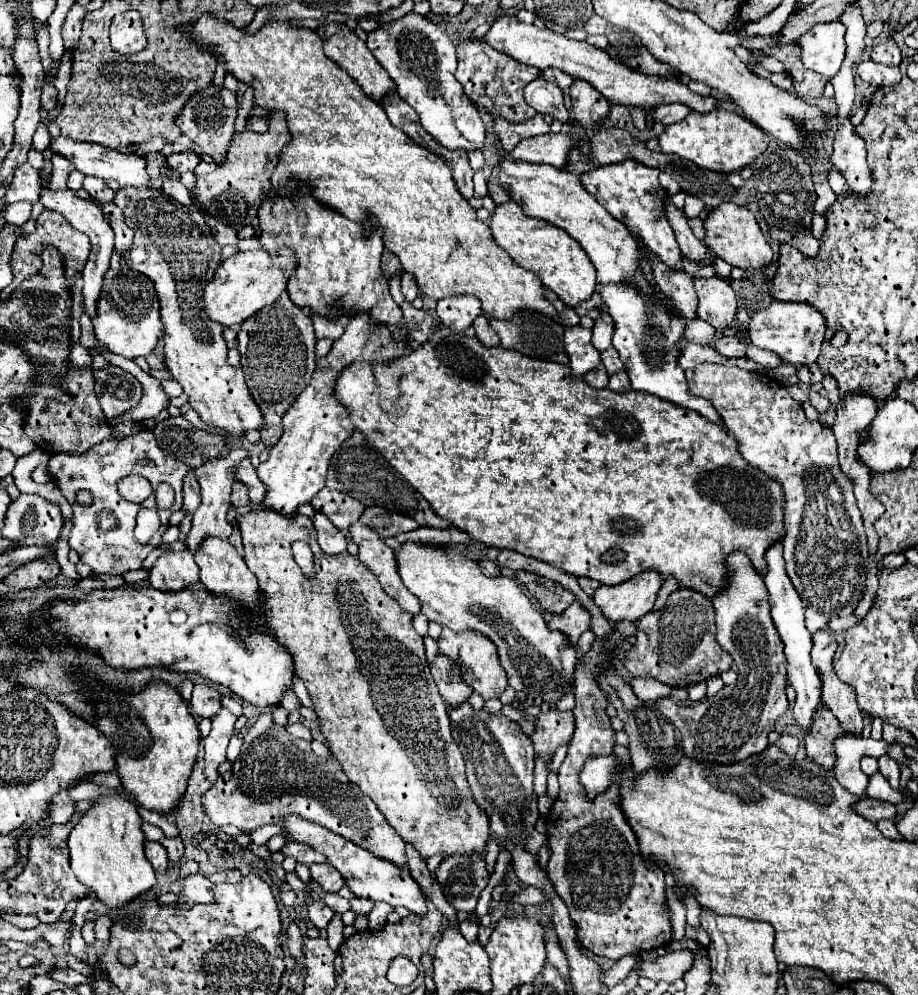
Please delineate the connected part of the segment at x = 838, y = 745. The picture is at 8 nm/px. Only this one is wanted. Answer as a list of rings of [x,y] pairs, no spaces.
[[[843,736],[835,742],[835,778],[841,782],[845,790],[849,790],[855,796],[865,796],[865,790],[869,783],[867,775],[861,775],[860,760],[867,756],[881,758],[887,754],[887,742],[885,740],[865,740],[865,738],[855,738],[855,736]]]

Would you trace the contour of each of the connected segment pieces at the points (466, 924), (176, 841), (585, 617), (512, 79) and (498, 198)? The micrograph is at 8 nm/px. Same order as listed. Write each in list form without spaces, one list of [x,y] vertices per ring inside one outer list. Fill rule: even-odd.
[[[471,914],[467,920],[463,920],[463,922],[459,924],[459,930],[461,930],[461,934],[463,934],[467,940],[475,940],[475,938],[477,938],[477,926],[479,926],[479,920]]]
[[[181,836],[165,838],[161,844],[167,848],[167,852],[169,852],[169,860],[171,860],[171,862],[179,862],[179,858],[183,856],[183,840],[181,840]]]
[[[575,600],[565,612],[551,616],[549,620],[549,630],[561,630],[563,634],[567,634],[569,642],[575,644],[579,640],[579,636],[589,630],[589,612]]]
[[[483,40],[461,42],[457,46],[457,58],[459,58],[459,66],[457,66],[455,78],[463,84],[465,96],[471,102],[485,108],[489,114],[503,116],[511,122],[523,122],[523,120],[535,116],[535,110],[523,100],[523,90],[531,80],[535,80],[541,74],[541,70],[537,70],[535,66],[521,64],[521,62],[509,58],[507,54],[493,50]]]
[[[499,164],[493,166],[491,172],[491,180],[489,180],[489,196],[495,200],[495,204],[503,204],[509,200],[509,194],[505,194],[505,190],[501,190],[501,186],[497,186],[497,170],[501,170]]]

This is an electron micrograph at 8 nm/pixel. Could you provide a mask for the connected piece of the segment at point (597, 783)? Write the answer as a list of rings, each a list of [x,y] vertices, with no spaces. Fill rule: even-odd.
[[[605,756],[605,758],[589,758],[585,762],[585,768],[581,770],[581,782],[587,790],[587,796],[593,798],[599,792],[603,792],[609,786],[609,780],[615,776],[615,766],[619,764],[619,758]]]

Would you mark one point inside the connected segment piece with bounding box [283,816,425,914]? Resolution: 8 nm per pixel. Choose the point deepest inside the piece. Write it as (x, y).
(367, 876)

